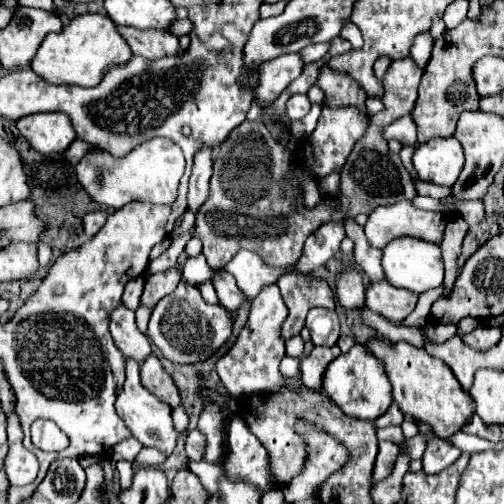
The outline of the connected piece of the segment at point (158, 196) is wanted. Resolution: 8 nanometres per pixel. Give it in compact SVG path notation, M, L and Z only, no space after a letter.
M157 137L153 141L153 147L147 149L145 145L137 145L137 149L133 149L133 153L127 153L125 157L113 157L111 153L105 153L105 149L93 149L75 165L75 175L79 185L91 195L93 201L111 209L121 209L129 201L145 201L159 205L173 203L177 199L183 169L185 159L179 145L167 141L165 137Z

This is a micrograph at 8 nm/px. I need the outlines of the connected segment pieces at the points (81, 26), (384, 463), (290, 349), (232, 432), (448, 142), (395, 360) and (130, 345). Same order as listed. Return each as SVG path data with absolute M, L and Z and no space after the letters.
M85 13L71 19L69 25L63 27L59 33L49 33L41 47L37 49L29 67L39 75L45 77L51 85L81 85L81 87L95 87L105 77L105 73L119 65L127 63L133 57L125 39L117 33L113 21L101 13Z
M379 441L379 453L377 453L377 461L373 467L373 481L381 481L393 471L397 453L399 453L399 447L395 443Z
M293 335L287 341L287 355L293 355L293 357L301 357L303 355L303 339L301 339L301 335Z
M233 417L227 427L227 475L247 479L255 485L273 485L269 475L267 451L247 429L241 417Z
M433 137L419 143L413 153L413 165L423 181L453 185L463 169L463 149L455 137Z
M383 337L369 341L367 347L375 357L385 361L387 375L393 383L393 399L399 409L405 415L413 415L415 419L423 419L425 423L429 423L437 437L447 441L449 437L459 433L465 421L469 421L469 417L475 413L475 403L471 401L471 395L463 391L453 371L441 359L427 355L425 349L413 347L405 341L391 343Z
M119 305L111 313L109 329L115 339L115 345L123 351L125 357L133 357L133 361L137 361L141 365L145 361L145 357L151 355L149 339L137 329L135 313L129 311L125 305Z

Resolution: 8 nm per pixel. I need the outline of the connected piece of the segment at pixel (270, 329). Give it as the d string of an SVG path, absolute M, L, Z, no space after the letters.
M267 285L251 303L251 313L241 329L233 347L217 361L217 373L231 397L241 397L247 393L269 393L283 387L283 377L279 373L281 357L285 355L285 341L281 341L281 325L285 323L289 309L279 293L277 285Z

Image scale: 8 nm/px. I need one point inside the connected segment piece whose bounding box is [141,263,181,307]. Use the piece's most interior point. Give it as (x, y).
(161, 284)

